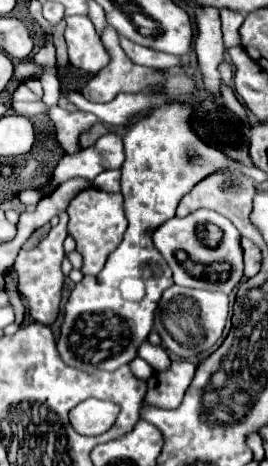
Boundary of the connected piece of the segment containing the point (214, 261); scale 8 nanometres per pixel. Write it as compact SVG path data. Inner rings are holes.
M196 210L184 218L170 218L152 234L152 242L156 250L164 256L166 264L174 274L174 282L178 286L188 288L204 288L204 290L222 290L230 294L232 288L242 278L242 248L240 248L240 234L234 224L214 210ZM214 224L222 230L222 238L216 248L206 246L202 238L204 226Z

